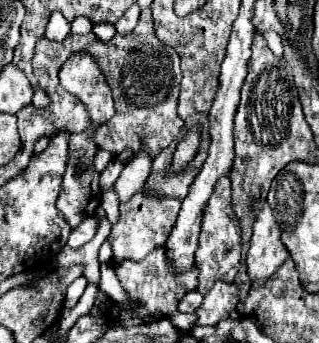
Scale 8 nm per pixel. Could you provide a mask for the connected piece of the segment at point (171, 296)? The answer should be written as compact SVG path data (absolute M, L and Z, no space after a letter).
M158 246L152 250L142 262L120 262L116 268L116 276L122 288L128 294L128 304L112 302L106 310L110 322L118 324L146 324L156 318L166 318L178 312L178 302L186 292L196 290L198 284L198 266L190 268L186 274L174 274L174 266L170 266L170 258L166 254L166 246Z

